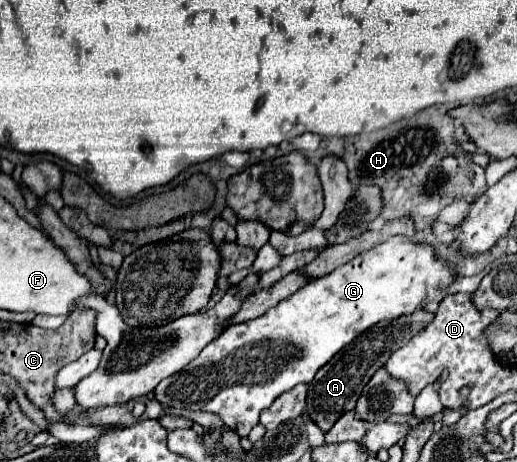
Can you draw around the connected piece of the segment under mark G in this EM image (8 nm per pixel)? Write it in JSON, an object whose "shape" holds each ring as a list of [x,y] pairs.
{"shape":[[[391,236],[387,242],[359,254],[355,260],[333,270],[325,278],[315,278],[309,286],[297,290],[291,298],[269,308],[263,316],[243,324],[225,328],[209,346],[191,360],[179,374],[165,378],[155,388],[155,400],[175,406],[205,410],[217,414],[239,436],[247,436],[255,424],[259,424],[259,412],[273,404],[273,400],[301,382],[311,382],[317,370],[327,364],[339,350],[343,350],[361,332],[369,330],[381,320],[395,320],[411,314],[427,298],[427,288],[445,292],[459,278],[457,266],[437,258],[437,250],[431,244],[419,244],[405,236]]]}

